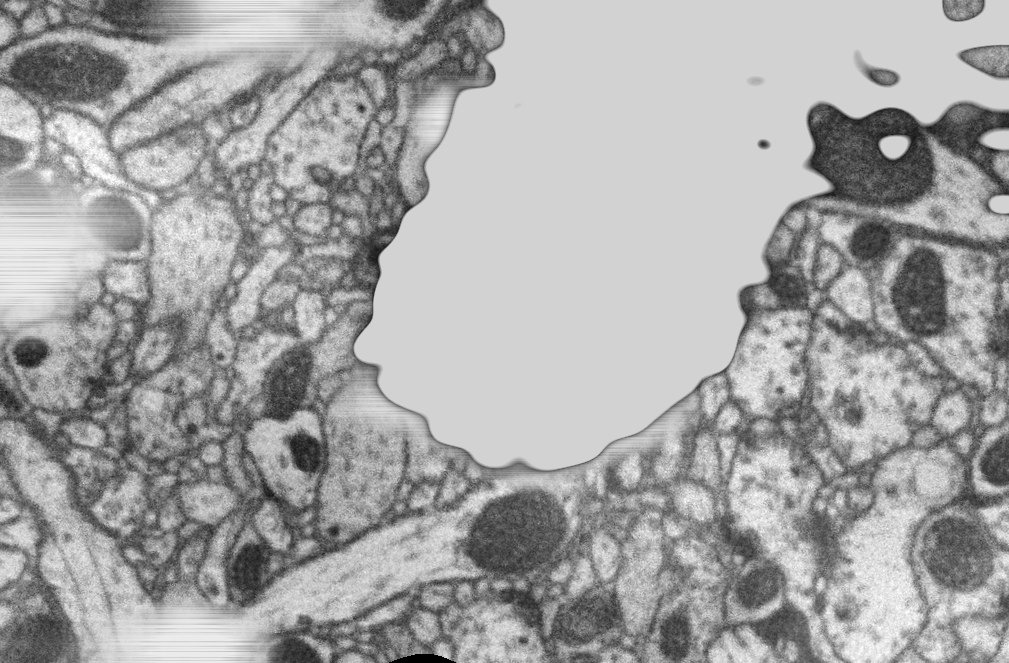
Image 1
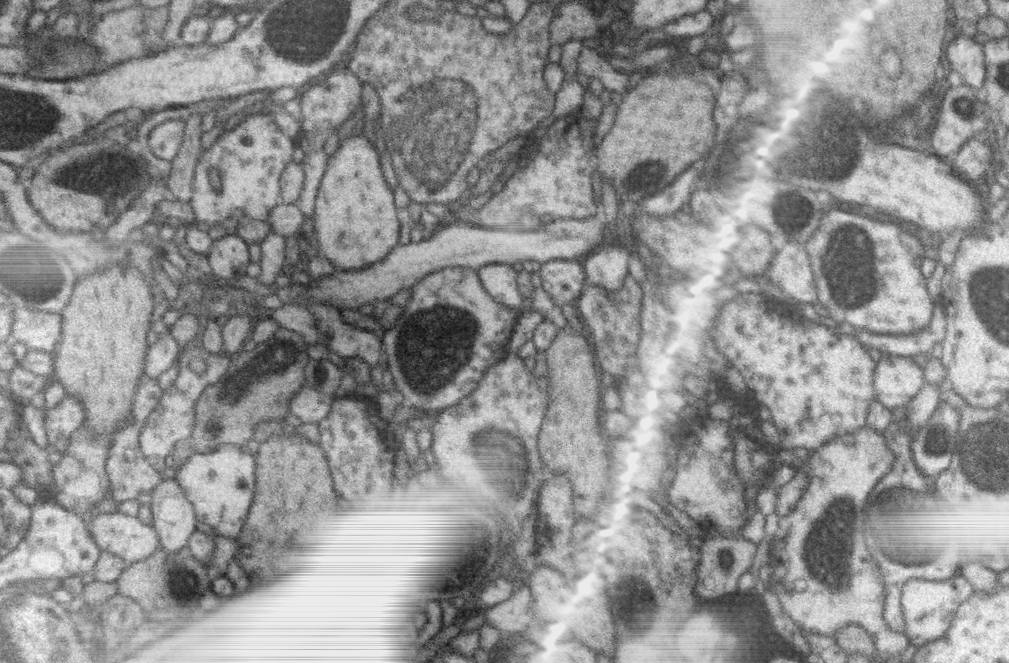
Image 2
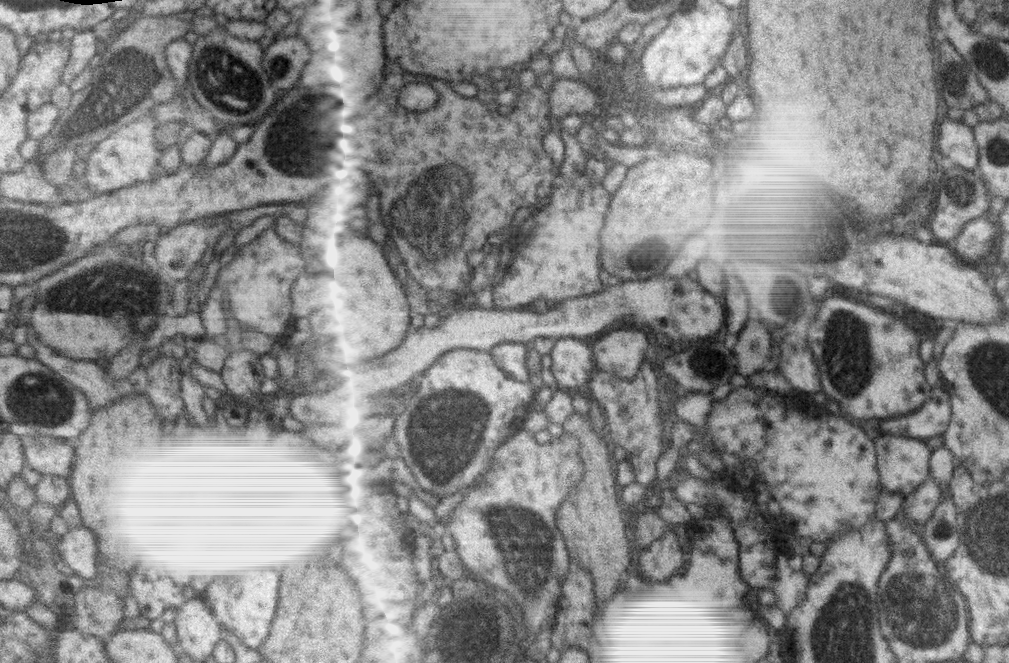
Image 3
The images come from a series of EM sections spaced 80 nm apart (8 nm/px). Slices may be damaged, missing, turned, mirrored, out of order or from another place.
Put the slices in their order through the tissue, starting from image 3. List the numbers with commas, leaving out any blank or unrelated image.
3, 2, 1

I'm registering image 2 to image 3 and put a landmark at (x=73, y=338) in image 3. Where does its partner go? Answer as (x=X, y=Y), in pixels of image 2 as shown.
(x=61, y=215)

